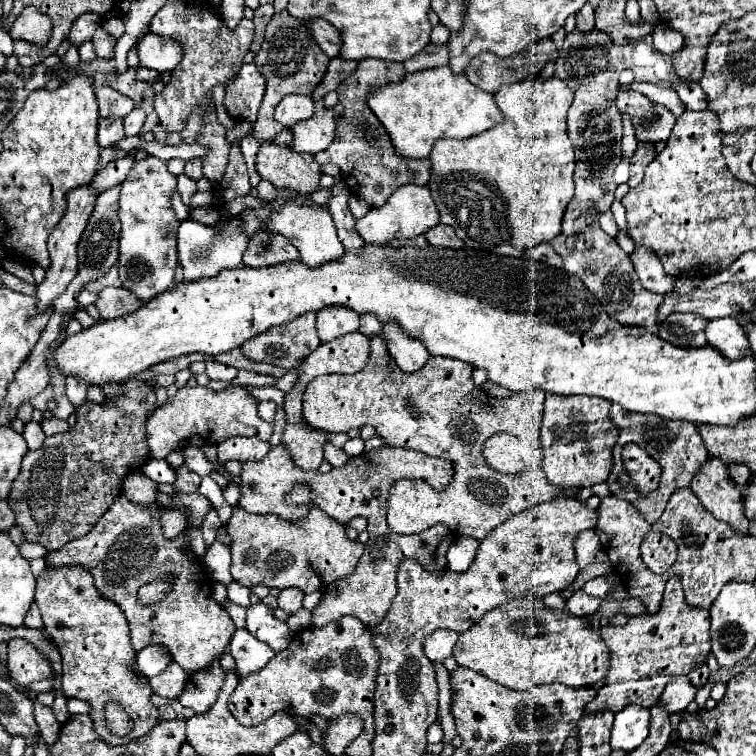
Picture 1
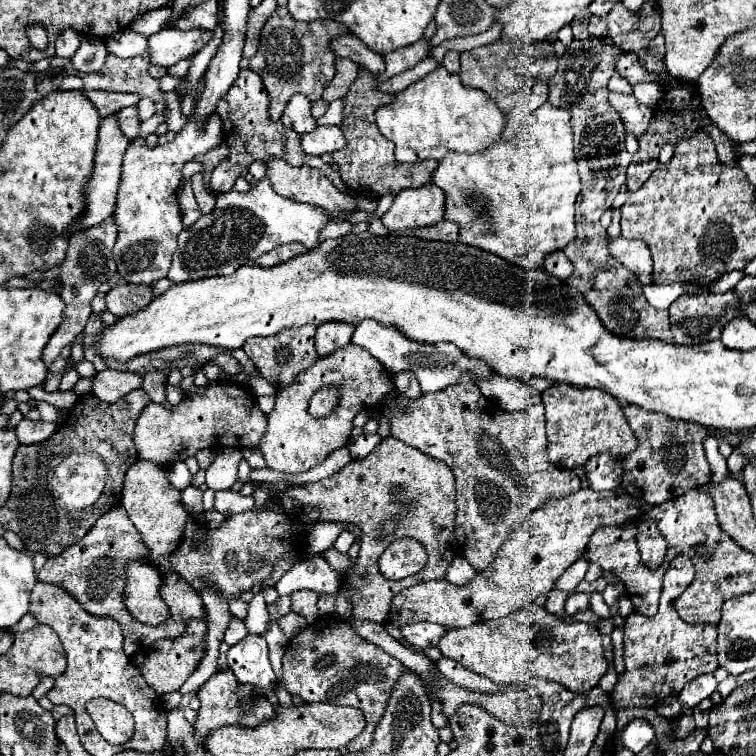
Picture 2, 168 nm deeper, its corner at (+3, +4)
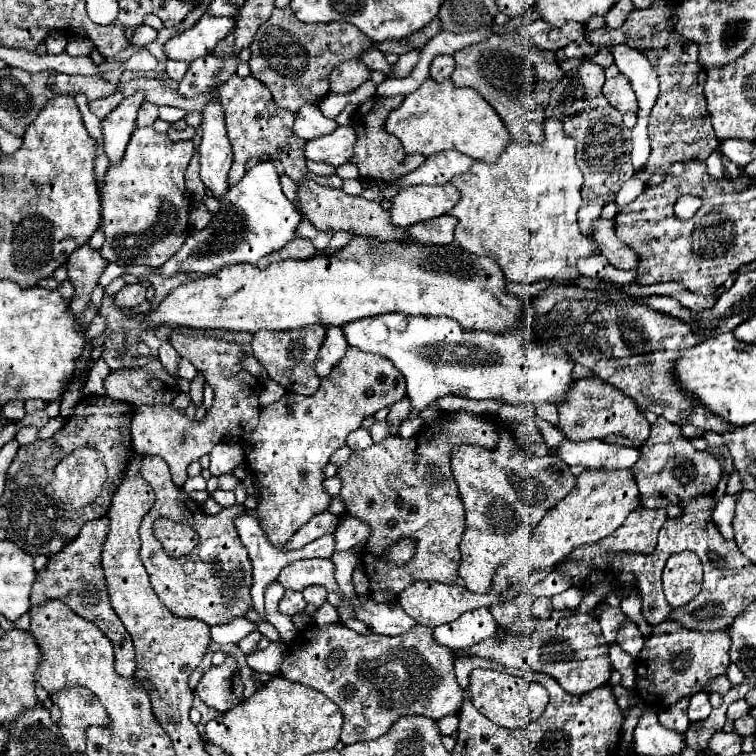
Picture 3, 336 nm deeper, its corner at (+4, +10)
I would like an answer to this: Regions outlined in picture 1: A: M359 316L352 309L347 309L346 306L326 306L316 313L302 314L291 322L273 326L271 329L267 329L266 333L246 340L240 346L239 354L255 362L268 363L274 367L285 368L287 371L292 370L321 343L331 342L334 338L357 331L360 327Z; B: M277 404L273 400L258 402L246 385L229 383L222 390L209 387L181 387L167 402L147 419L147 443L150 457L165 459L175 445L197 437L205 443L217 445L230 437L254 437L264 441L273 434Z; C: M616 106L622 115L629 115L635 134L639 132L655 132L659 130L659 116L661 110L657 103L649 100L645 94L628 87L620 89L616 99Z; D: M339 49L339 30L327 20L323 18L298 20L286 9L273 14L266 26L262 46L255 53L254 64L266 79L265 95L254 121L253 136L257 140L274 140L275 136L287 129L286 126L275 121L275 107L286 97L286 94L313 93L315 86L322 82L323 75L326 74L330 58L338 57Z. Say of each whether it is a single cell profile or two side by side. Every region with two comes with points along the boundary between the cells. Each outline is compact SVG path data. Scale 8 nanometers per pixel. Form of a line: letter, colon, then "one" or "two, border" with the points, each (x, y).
A: two, border (316, 313), (315, 330), (322, 342)
B: two, border (259, 402), (257, 405), (258, 415), (272, 425)
C: one
D: two, border (306, 21), (310, 35), (329, 58)

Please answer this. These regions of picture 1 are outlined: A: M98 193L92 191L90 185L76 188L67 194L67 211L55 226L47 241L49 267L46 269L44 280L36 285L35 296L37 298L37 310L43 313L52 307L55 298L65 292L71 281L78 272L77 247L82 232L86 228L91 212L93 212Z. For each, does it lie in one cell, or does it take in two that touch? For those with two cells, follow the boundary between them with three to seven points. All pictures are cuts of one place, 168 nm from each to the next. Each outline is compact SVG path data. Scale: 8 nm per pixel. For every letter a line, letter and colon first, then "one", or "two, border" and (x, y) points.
A: one

